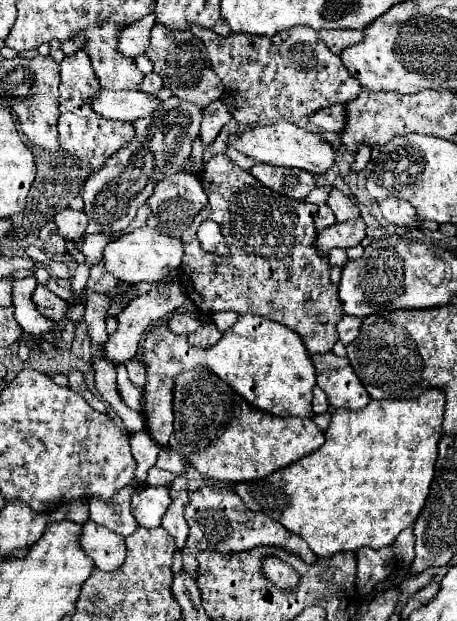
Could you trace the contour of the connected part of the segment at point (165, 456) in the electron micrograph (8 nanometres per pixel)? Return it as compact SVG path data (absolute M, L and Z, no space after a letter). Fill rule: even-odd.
M162 449L158 455L158 461L156 461L156 467L178 475L182 471L182 455L176 453L174 449Z

